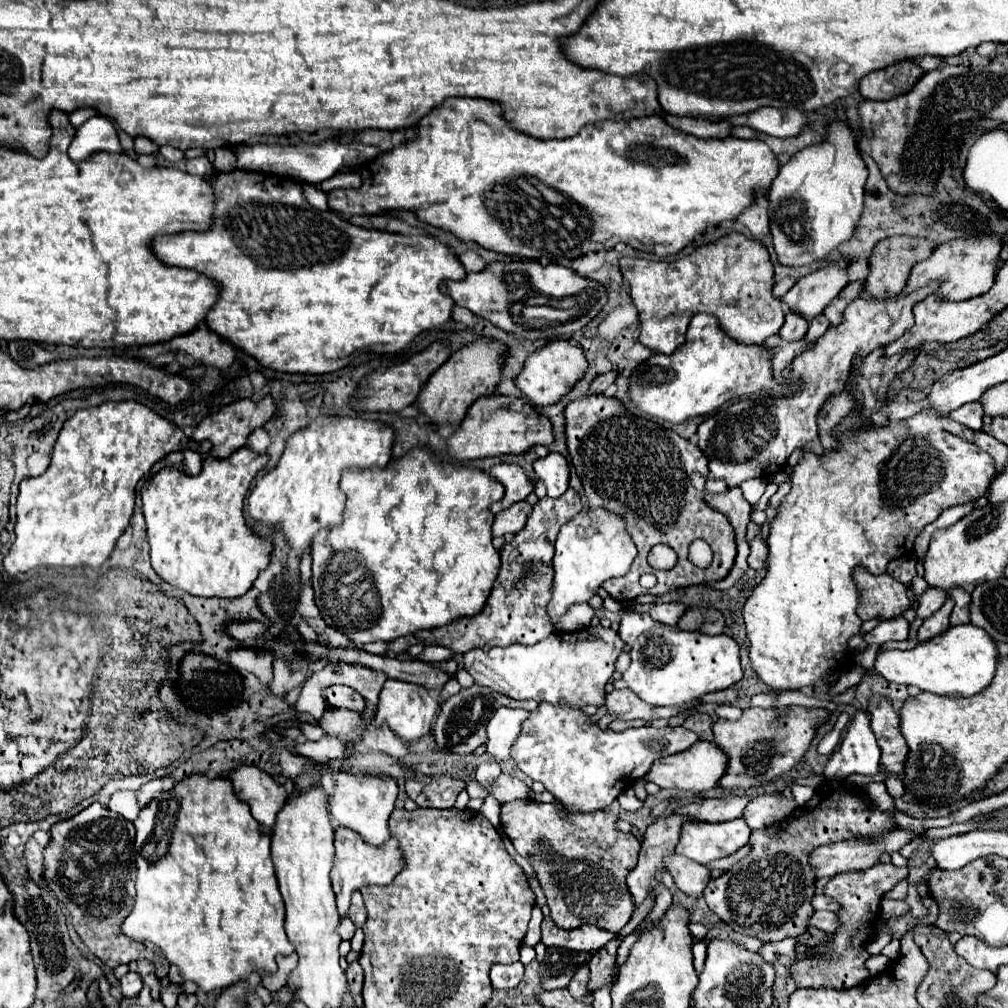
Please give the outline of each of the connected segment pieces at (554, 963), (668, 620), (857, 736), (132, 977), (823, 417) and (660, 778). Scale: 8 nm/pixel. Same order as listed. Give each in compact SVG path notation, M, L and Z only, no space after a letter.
M548 947L546 959L540 963L540 977L544 989L564 989L572 981L576 969L588 963L592 953L574 953L570 949Z
M652 603L650 605L650 617L666 625L676 625L684 611L686 611L686 605L682 603Z
M858 711L848 725L848 733L838 751L832 753L824 777L840 779L840 775L876 775L880 771L880 747L870 729L870 719Z
M130 971L120 979L120 991L124 997L134 997L140 993L140 989L142 989L142 981L140 981L138 973Z
M838 393L836 397L830 397L830 401L826 401L826 405L820 411L818 417L818 433L820 435L834 435L836 425L842 421L844 415L848 415L852 411L854 403L848 397L848 393Z
M698 741L692 749L686 749L684 753L670 755L664 759L654 761L652 769L646 773L646 781L656 783L662 789L680 789L680 791L692 791L692 793L702 793L720 781L720 777L726 771L726 757L724 753L710 741Z

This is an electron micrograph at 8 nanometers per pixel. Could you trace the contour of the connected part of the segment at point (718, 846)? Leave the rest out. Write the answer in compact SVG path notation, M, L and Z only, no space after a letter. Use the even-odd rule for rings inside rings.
M732 819L726 823L684 823L676 853L706 865L708 861L732 855L748 843L748 837L750 827L744 819Z

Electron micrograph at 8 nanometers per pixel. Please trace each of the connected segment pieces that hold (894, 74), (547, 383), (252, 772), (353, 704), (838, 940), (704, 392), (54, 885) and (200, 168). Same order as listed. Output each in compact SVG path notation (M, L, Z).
M902 61L890 65L890 69L882 69L866 75L860 81L860 95L864 99L886 101L910 91L920 77L922 77L922 69L918 67L916 61Z
M550 341L526 359L526 365L516 375L514 383L528 397L528 401L532 405L546 407L546 405L554 405L564 395L568 395L572 391L574 383L584 375L586 367L588 367L586 357L578 345L572 345L568 341Z
M240 765L228 779L234 785L236 797L250 805L254 819L262 827L274 826L276 813L288 799L286 787L278 785L268 773L254 765Z
M332 685L322 691L322 697L330 707L338 709L352 709L352 711L362 711L364 709L364 699L350 687L346 685Z
M878 863L860 873L842 873L828 881L824 887L824 895L840 903L838 921L840 927L832 933L832 939L826 943L818 943L814 947L796 945L796 959L790 965L790 973L798 989L804 987L834 987L834 989L852 989L864 983L870 973L866 969L866 961L870 953L866 949L866 942L873 939L874 934L868 935L868 929L874 928L874 922L880 919L880 901L886 891L896 887L900 881L908 877L906 867L896 867L892 863Z
M698 313L690 321L686 341L672 355L652 355L632 371L628 395L648 417L680 425L688 419L710 415L730 399L761 390L792 394L790 384L780 385L774 381L764 347L732 341L718 327L716 317Z
M92 803L78 815L52 825L50 843L44 849L44 879L50 891L68 909L82 943L102 963L118 967L130 961L148 959L156 967L160 979L168 975L166 961L146 945L124 937L120 929L136 897L134 825L130 821L100 803Z
M200 155L196 159L190 159L186 163L186 171L192 173L192 175L200 175L200 177L206 177L206 175L212 175L212 165L208 161L206 155Z

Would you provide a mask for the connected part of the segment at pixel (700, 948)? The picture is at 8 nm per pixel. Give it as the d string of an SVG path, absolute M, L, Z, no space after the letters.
M702 941L694 943L692 945L692 953L694 953L694 967L700 973L702 967L704 967L704 959L706 959L706 943L702 943Z

